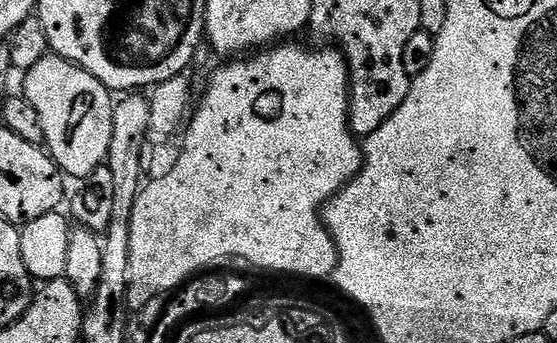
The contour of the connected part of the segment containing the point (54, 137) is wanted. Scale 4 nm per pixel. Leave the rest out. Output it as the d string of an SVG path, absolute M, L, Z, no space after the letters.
M49 54L24 79L22 94L38 110L46 151L65 177L84 182L108 159L112 137L113 93L84 68Z

